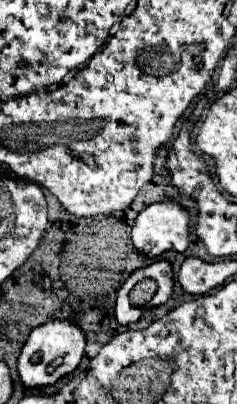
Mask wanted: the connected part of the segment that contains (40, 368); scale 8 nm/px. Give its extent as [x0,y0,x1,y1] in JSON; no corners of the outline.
[18,320,86,388]

